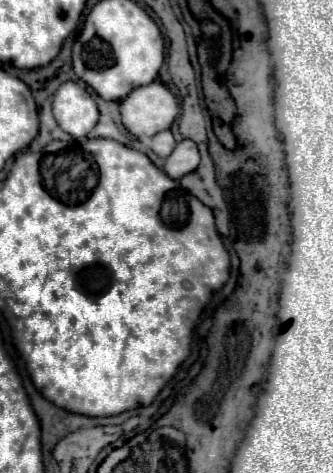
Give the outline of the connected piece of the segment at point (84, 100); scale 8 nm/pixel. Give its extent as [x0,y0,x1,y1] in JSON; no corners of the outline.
[52,82,98,138]

